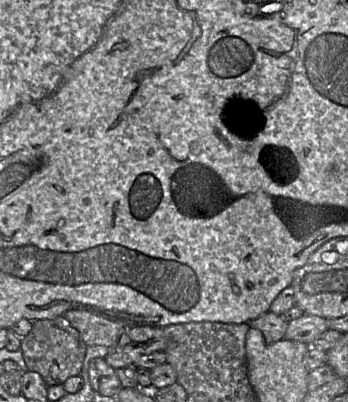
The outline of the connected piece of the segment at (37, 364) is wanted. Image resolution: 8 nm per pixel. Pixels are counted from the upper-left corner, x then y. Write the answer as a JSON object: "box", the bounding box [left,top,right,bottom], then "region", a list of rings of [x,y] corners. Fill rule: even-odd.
{"box":[20,315,87,386],"region":[[[62,315],[33,321],[30,332],[22,338],[20,350],[27,369],[40,374],[48,386],[55,386],[80,375],[87,344],[79,331]]]}

